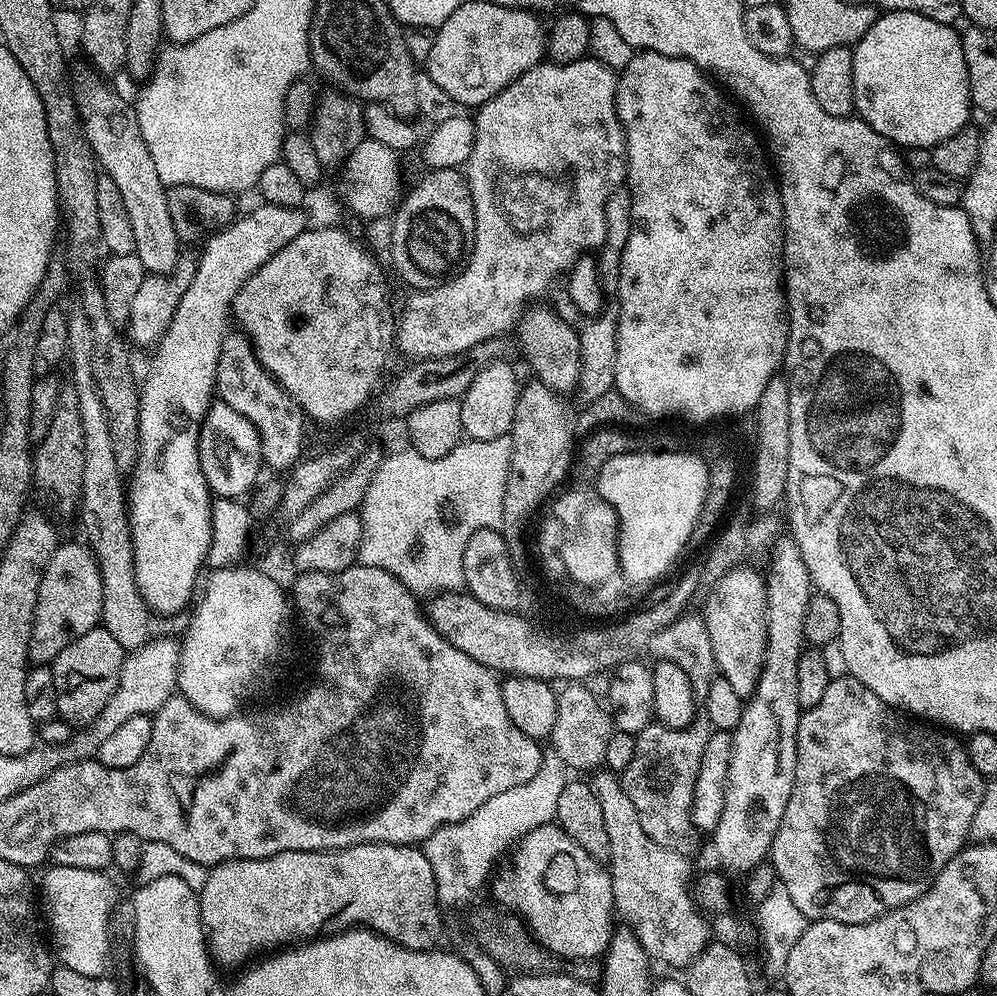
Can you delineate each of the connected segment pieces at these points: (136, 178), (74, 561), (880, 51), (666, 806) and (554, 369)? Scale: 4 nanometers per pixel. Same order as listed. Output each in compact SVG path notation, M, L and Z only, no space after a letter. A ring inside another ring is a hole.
M87 71L74 80L80 125L96 156L99 171L109 176L122 193L122 202L130 213L130 227L134 229L134 254L142 262L145 273L153 276L175 273L182 259L182 241L174 230L174 222L170 222L170 210L166 210L166 186L162 178L158 178L154 158L150 158L150 146L146 146L146 138L142 138L142 126L138 126L135 107L129 101L127 104L114 89L107 88L95 71Z
M61 543L42 574L42 587L38 589L38 606L34 610L34 626L30 634L28 658L33 665L48 666L74 638L82 638L101 623L102 574L87 543Z
M884 12L877 15L874 26L856 43L852 48L852 57L854 58L854 102L855 111L859 119L864 120L870 125L879 136L886 137L893 145L901 149L912 147L932 149L935 144L958 134L969 123L968 112L973 111L972 95L968 89L968 71L966 70L966 58L962 50L962 36L959 31L950 24L934 22L934 18L926 18L917 12Z
M704 718L693 720L688 728L665 728L653 722L635 733L634 759L622 773L622 783L630 802L634 802L634 810L638 810L642 830L666 850L692 854L696 848L698 833L692 824L694 782L709 735L710 725Z
M532 306L520 318L514 329L514 336L520 339L520 348L532 367L531 375L552 392L575 393L580 383L580 337L573 325L562 322L551 307Z

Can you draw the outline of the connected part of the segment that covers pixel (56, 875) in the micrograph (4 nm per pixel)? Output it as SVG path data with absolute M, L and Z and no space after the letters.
M51 865L38 884L40 912L46 920L48 944L57 963L87 977L107 973L110 952L110 914L116 904L116 888L103 871Z

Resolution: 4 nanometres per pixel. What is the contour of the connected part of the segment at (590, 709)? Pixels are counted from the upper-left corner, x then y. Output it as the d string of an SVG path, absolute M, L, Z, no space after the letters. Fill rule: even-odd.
M572 682L559 689L556 697L558 712L557 717L554 718L554 730L550 737L550 748L551 751L556 752L558 758L562 760L568 770L577 768L578 771L588 774L603 765L604 759L606 758L606 742L610 742L614 725L609 713L606 711L605 705L601 703L601 701L599 704L599 702L596 701L595 694L592 693L590 689L584 687L588 686L580 682Z

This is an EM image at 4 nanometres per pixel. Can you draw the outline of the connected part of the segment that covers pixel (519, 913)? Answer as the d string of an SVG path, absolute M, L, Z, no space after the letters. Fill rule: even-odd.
M555 823L530 830L519 839L515 850L512 865L502 870L500 868L490 884L492 896L505 908L504 912L519 917L531 938L544 952L552 956L561 956L564 960L592 960L595 956L596 959L603 957L614 931L612 879L607 867L586 854L586 850L582 850L582 846L578 846L578 842L574 842L574 838L567 836Z

